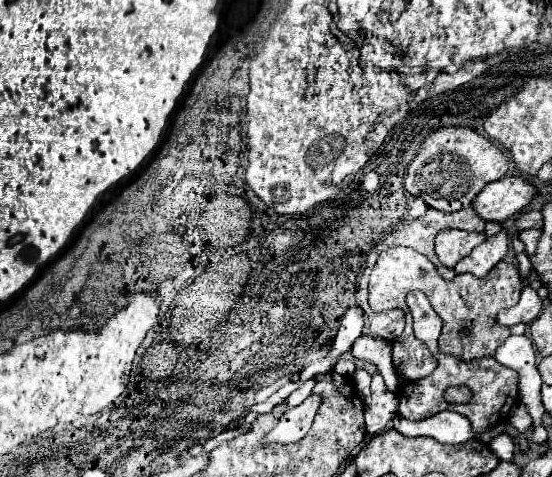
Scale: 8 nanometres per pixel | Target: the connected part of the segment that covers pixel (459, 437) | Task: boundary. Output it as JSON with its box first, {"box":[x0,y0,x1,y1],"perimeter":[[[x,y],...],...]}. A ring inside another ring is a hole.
{"box":[393,412,475,444],"perimeter":[[[441,412],[433,418],[421,420],[421,422],[409,422],[400,415],[393,418],[394,428],[404,436],[415,438],[415,436],[429,436],[443,444],[461,444],[471,438],[475,438],[471,424],[465,416],[457,412]]]}

